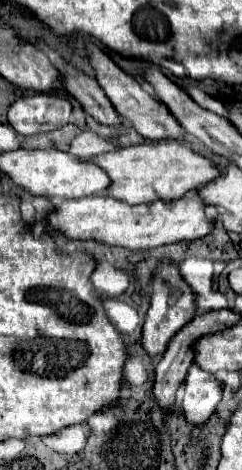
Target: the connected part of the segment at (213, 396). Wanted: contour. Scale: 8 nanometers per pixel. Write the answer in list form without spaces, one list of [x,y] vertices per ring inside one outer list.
[[[196,363],[188,369],[186,375],[186,393],[184,393],[184,415],[192,425],[202,425],[216,411],[216,405],[222,399],[222,381],[212,373],[200,369]]]

